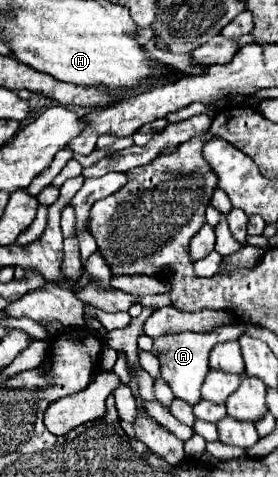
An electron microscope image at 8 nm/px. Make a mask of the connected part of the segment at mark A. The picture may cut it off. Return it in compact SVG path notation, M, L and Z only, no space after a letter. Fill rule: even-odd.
M241 323L227 325L225 329L217 329L217 333L169 333L169 337L155 339L157 349L161 349L161 373L163 381L171 387L177 399L197 405L201 401L201 385L205 381L205 375L209 373L209 353L217 343L227 343L233 339L239 339L243 333Z

